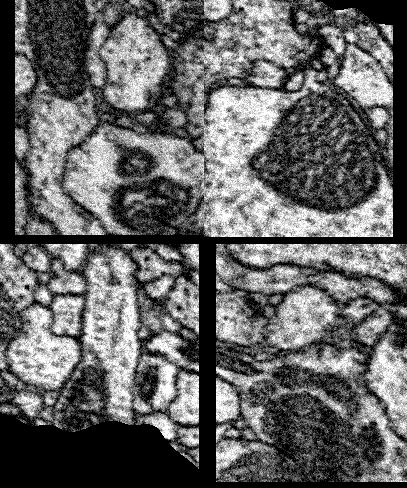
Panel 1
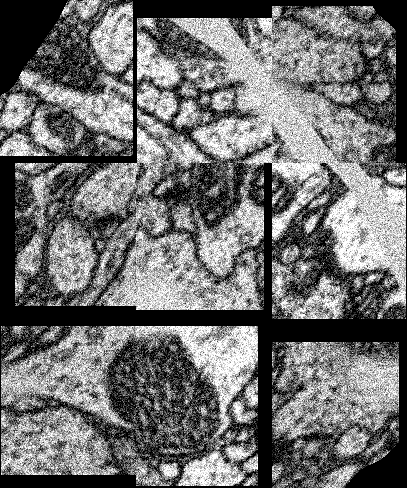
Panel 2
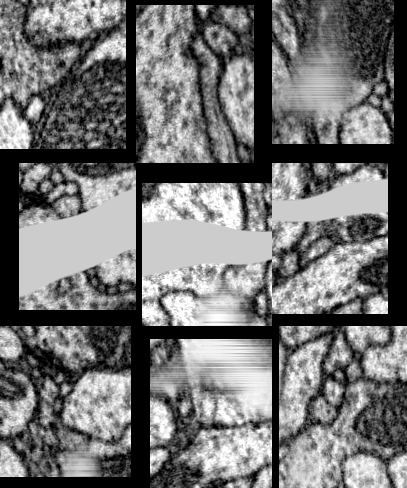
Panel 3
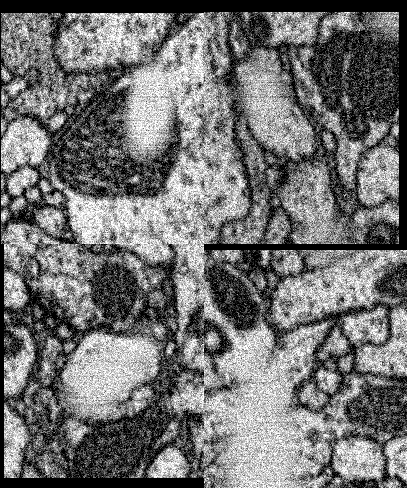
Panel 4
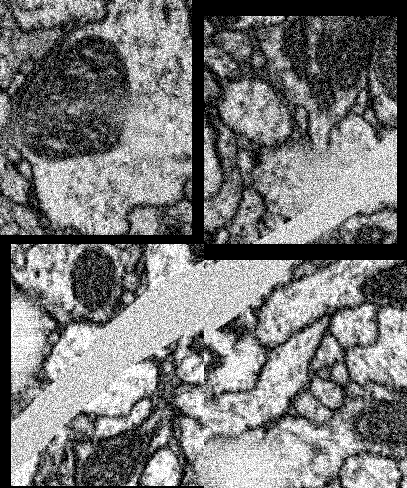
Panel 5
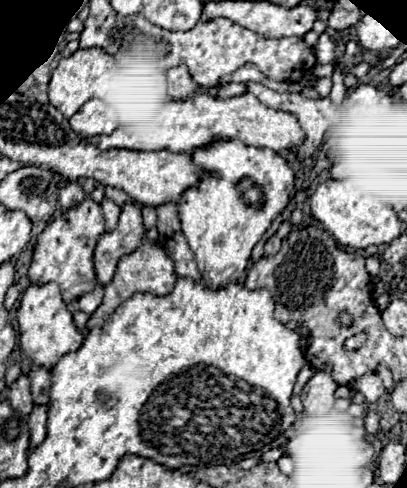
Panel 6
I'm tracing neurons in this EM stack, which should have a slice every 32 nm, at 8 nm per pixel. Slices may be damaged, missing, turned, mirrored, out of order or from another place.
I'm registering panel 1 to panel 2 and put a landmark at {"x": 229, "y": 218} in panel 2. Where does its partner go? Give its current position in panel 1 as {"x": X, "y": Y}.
{"x": 175, "y": 179}

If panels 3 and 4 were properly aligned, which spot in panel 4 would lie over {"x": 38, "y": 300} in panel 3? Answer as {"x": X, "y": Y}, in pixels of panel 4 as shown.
{"x": 21, "y": 246}

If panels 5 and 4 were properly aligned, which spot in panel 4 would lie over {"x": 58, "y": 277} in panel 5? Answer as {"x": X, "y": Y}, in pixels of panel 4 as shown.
{"x": 74, "y": 284}

